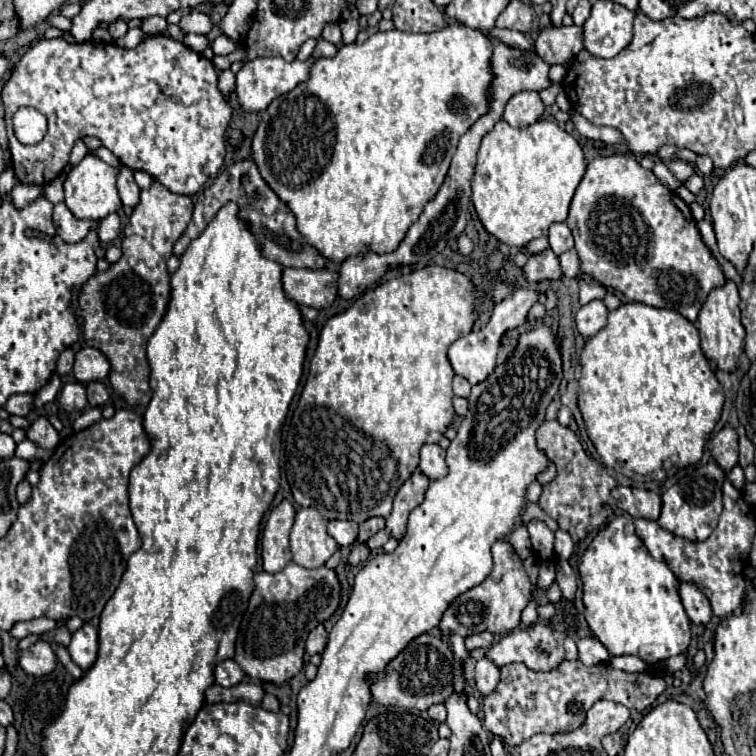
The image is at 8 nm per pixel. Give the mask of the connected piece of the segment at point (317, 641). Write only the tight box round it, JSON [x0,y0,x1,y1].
[307,624,327,654]

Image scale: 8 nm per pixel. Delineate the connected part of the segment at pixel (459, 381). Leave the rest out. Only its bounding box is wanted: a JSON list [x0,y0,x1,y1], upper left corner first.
[453,376,471,398]

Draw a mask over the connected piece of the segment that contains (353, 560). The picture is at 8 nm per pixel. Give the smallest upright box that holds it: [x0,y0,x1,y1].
[347,544,369,566]

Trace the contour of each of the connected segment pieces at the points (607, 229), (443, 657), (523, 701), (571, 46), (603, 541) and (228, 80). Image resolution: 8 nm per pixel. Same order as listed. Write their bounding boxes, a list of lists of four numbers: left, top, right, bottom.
[[565,154,725,322],[369,634,463,710],[483,660,665,746],[533,26,583,64],[579,516,691,664],[219,70,235,98]]

